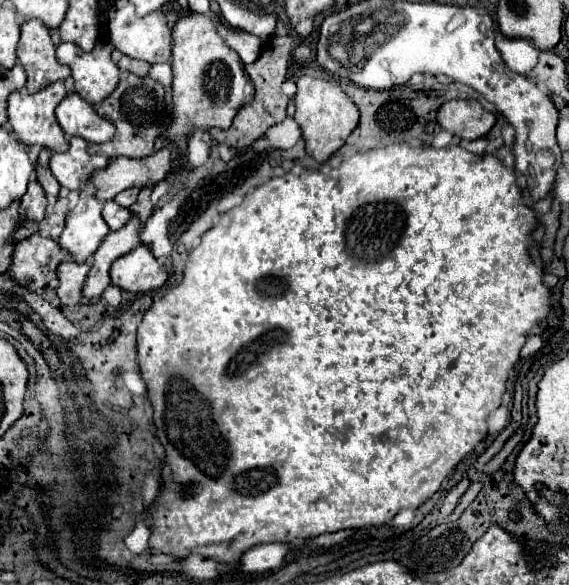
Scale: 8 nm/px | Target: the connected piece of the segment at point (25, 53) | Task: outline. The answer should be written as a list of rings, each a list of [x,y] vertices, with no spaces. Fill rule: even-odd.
[[[28,20],[22,24],[22,36],[16,48],[16,56],[28,76],[28,94],[34,94],[70,76],[68,66],[58,64],[54,50],[56,48],[50,40],[50,30],[42,22]]]

